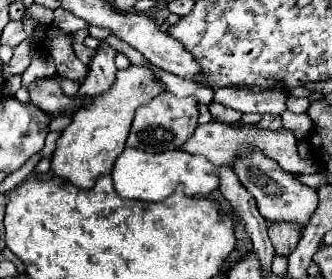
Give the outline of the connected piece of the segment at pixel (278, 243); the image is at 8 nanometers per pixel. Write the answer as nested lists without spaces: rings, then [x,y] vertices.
[[[277,222],[269,226],[269,238],[275,246],[277,256],[289,256],[301,238],[301,230],[295,224]]]

